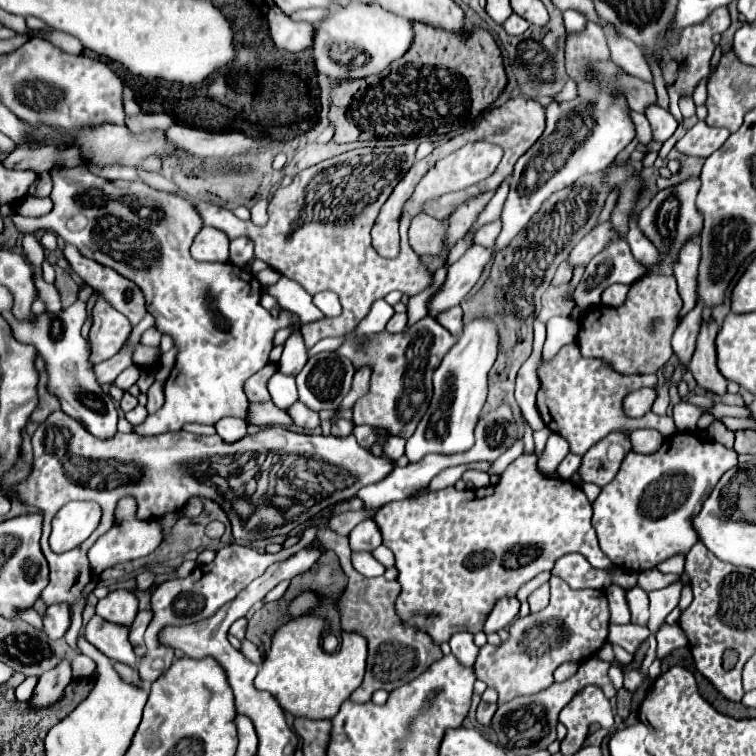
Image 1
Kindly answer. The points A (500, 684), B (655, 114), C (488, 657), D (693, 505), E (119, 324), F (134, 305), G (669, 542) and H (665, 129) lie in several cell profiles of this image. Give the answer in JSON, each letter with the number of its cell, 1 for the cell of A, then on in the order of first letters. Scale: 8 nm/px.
{"A":1,"B":2,"C":1,"D":3,"E":4,"F":5,"G":3,"H":2}

